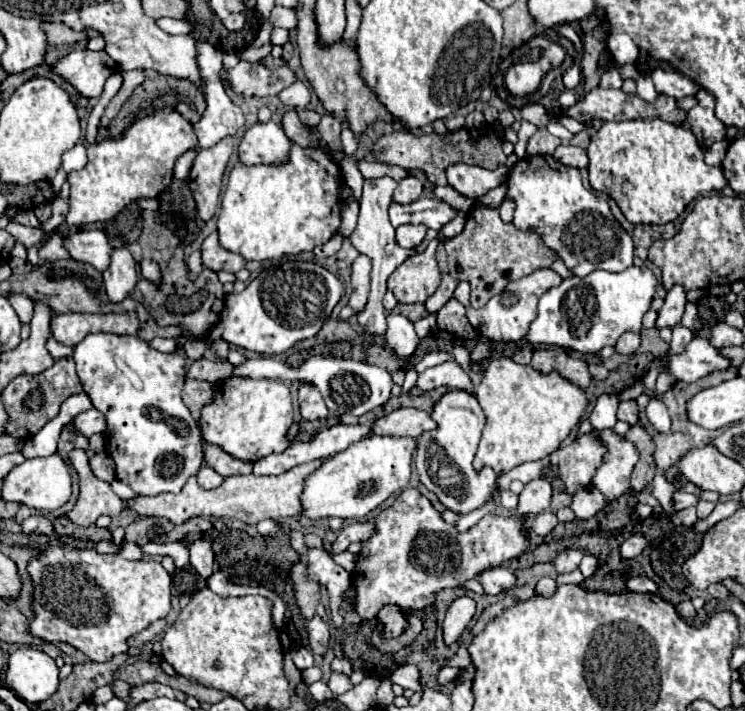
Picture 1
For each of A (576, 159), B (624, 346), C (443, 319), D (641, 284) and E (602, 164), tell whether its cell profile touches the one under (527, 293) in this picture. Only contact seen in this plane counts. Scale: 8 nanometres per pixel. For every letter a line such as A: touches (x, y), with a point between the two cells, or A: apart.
A: apart
B: apart
C: touches (470, 322)
D: touches (538, 304)
E: apart

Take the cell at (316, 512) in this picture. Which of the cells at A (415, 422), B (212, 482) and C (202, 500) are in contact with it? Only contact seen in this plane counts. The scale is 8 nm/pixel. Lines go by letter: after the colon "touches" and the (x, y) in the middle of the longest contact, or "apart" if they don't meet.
A: touches (395, 435)
B: apart
C: touches (304, 486)

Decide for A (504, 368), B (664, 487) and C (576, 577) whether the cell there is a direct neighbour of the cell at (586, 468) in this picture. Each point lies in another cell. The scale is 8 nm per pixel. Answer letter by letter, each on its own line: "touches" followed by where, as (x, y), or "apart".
A: touches (557, 447)
B: apart
C: apart

